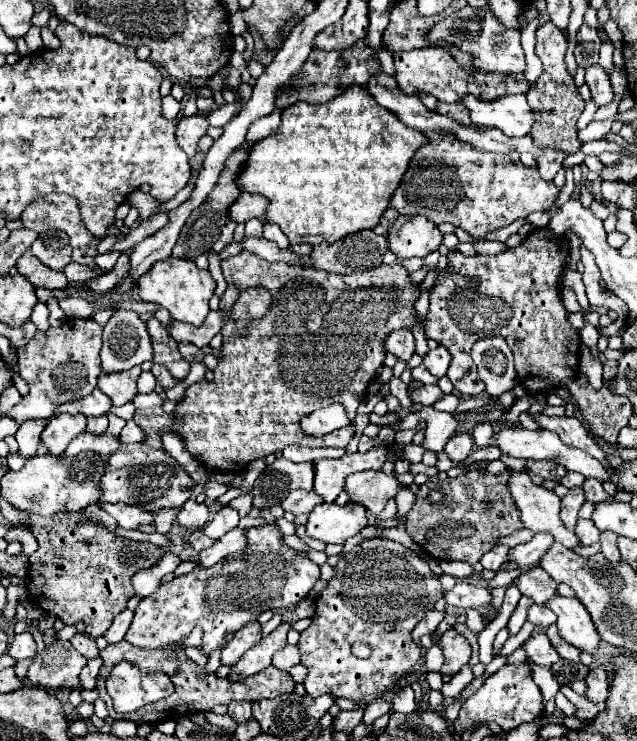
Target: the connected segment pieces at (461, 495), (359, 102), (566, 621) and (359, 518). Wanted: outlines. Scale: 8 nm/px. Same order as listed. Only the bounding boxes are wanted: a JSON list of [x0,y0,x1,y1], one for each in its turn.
[[406,470,524,566],[236,86,426,244],[544,594,600,652],[306,504,368,544]]

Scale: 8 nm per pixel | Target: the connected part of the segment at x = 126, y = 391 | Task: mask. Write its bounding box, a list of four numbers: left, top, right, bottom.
[98,368,142,406]

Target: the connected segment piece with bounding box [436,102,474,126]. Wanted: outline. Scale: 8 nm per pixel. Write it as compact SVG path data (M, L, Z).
M438 102L436 112L450 116L454 122L462 124L462 126L472 126L474 122L470 120L470 110L464 104L446 104L446 102Z

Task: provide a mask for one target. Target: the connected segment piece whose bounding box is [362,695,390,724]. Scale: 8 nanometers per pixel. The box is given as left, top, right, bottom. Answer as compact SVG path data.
M378 695L366 708L362 719L363 723L372 724L377 718L388 713L389 704L382 695Z

